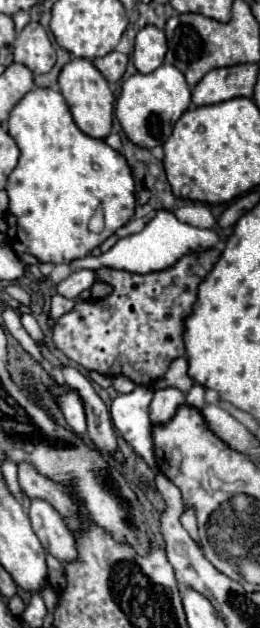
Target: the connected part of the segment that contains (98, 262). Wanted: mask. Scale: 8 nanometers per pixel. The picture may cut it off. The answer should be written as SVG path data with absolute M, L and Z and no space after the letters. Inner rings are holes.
M156 211L156 215L144 225L142 231L118 239L116 245L110 251L102 253L100 257L88 255L84 259L72 261L70 269L78 271L78 269L96 269L96 267L120 267L132 273L160 271L160 267L168 267L168 263L176 263L176 259L180 259L184 251L192 251L192 247L214 247L216 243L218 243L218 235L212 229L200 229L182 223L170 211Z

